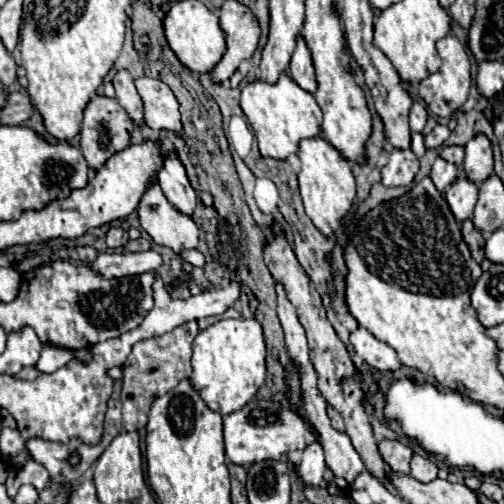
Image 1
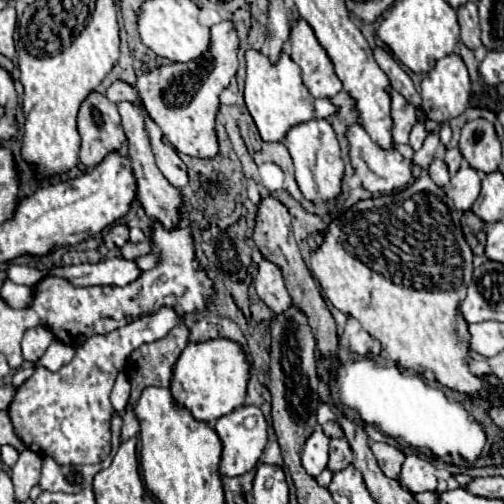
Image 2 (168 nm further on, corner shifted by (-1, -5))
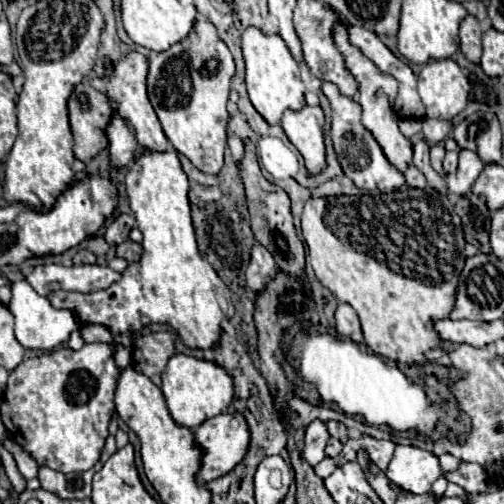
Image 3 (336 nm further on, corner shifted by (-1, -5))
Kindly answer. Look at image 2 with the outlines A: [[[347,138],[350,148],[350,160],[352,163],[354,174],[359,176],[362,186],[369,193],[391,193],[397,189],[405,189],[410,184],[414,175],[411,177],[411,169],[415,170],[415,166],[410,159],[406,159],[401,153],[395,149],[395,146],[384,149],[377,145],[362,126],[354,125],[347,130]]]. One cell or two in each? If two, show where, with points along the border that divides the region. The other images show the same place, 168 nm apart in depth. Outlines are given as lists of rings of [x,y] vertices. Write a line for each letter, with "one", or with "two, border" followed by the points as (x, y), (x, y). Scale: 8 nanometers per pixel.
A: one

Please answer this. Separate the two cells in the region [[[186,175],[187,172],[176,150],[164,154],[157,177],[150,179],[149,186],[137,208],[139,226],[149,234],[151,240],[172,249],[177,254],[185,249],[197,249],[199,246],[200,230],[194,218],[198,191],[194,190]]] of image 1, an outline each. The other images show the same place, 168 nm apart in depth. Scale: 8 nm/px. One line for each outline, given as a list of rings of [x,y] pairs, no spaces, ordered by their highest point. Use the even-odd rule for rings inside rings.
[[[176,150],[164,154],[158,171],[158,183],[171,204],[180,212],[194,216],[198,203],[198,191],[188,181],[187,172]]]
[[[153,177],[149,181],[149,186],[140,199],[140,204],[137,208],[139,216],[139,226],[144,229],[151,240],[161,246],[166,246],[179,254],[185,249],[197,249],[199,246],[199,228],[195,224],[194,216],[180,212],[175,205],[171,204],[167,196],[165,196],[162,187],[158,183],[157,177]]]

